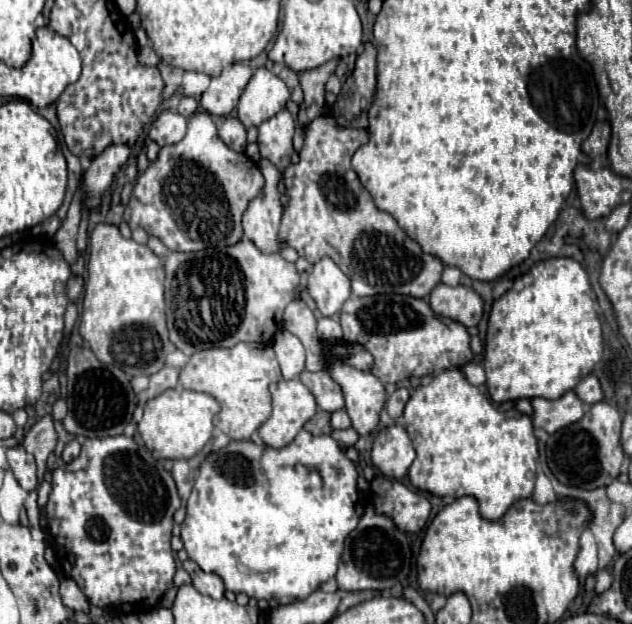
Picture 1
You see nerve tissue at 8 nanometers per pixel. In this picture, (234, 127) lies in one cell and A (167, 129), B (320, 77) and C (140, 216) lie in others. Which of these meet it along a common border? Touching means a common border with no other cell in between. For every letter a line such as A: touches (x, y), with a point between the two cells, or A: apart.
A: apart
B: apart
C: touches (225, 143)

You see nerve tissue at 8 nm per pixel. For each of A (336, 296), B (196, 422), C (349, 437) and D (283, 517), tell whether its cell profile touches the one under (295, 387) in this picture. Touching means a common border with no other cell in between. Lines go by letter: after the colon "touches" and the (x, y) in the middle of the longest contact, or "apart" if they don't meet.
A: apart
B: apart
C: apart
D: touches (284, 446)

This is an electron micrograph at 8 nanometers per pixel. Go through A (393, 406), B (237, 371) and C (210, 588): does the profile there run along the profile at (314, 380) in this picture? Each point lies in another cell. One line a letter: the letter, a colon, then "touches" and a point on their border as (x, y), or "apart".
A: apart
B: apart
C: apart

